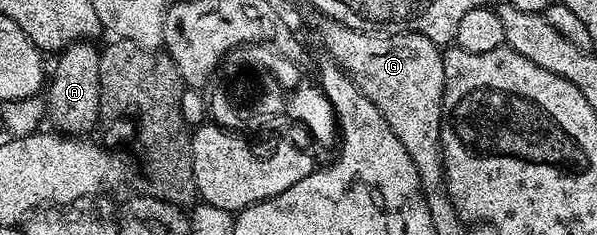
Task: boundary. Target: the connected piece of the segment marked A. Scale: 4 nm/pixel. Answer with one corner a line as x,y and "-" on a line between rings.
78,40
56,53
57,65
53,77
48,77
49,102
47,101
47,120
58,133
80,137
98,127
97,106
99,104
99,58
98,45
89,40

